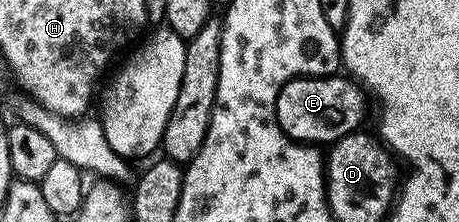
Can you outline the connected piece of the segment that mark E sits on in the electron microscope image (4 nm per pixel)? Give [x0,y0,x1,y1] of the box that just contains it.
[276,75,367,146]

